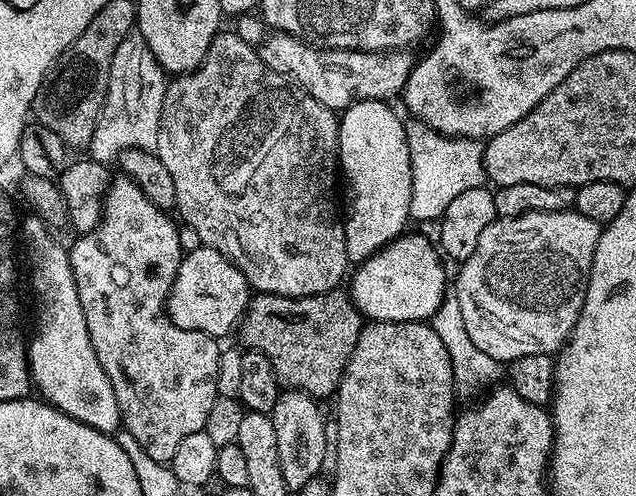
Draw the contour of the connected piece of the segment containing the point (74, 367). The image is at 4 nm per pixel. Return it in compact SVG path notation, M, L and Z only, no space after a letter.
M28 215L25 221L23 218L22 237L23 240L24 237L28 240L28 245L32 248L32 289L36 292L36 338L27 342L28 372L32 374L35 392L47 404L78 419L78 423L86 423L86 427L94 427L112 435L122 425L118 399L114 399L114 387L110 387L110 379L106 379L106 371L102 371L102 363L98 363L98 355L94 355L94 347L90 343L86 327L86 317L82 315L82 303L78 303L78 289L74 283L68 249L60 246L51 235L53 236L49 226L39 217Z

